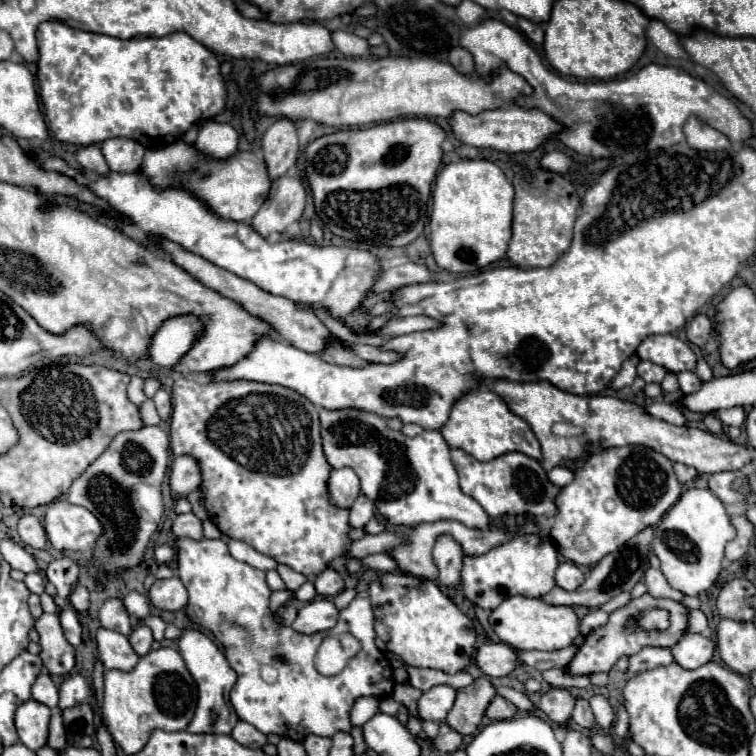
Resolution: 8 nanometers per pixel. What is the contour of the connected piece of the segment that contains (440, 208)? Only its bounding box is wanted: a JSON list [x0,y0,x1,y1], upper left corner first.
[430,159,514,275]

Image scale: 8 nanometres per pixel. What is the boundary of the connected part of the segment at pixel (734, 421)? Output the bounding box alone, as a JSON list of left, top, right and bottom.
[716,407,744,427]

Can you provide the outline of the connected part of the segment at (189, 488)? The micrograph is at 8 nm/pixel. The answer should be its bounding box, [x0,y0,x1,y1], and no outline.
[170,457,200,499]

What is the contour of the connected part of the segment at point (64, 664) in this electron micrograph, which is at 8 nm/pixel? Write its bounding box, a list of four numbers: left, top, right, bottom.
[36,613,74,675]

